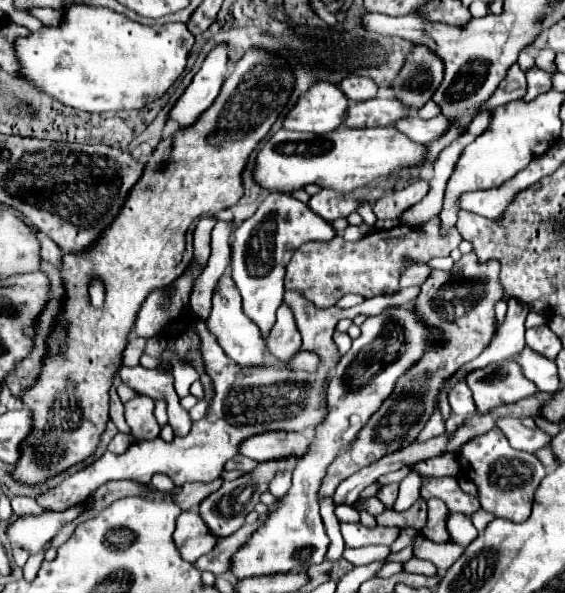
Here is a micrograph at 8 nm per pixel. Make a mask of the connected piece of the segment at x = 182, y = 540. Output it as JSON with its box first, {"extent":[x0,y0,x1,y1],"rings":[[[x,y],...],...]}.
{"extent":[174,512,218,562],"rings":[[[182,512],[176,522],[174,542],[184,560],[196,562],[216,546],[218,538],[210,534],[208,526],[196,512]]]}

